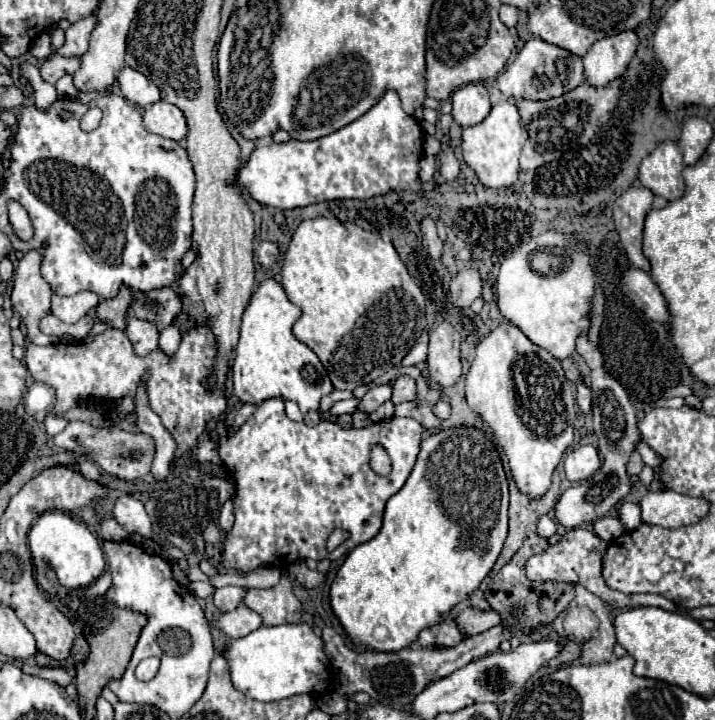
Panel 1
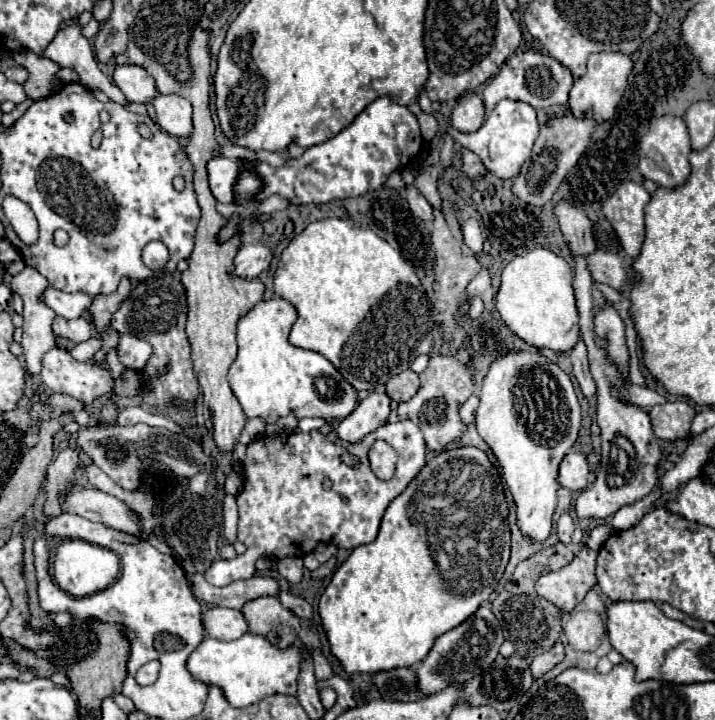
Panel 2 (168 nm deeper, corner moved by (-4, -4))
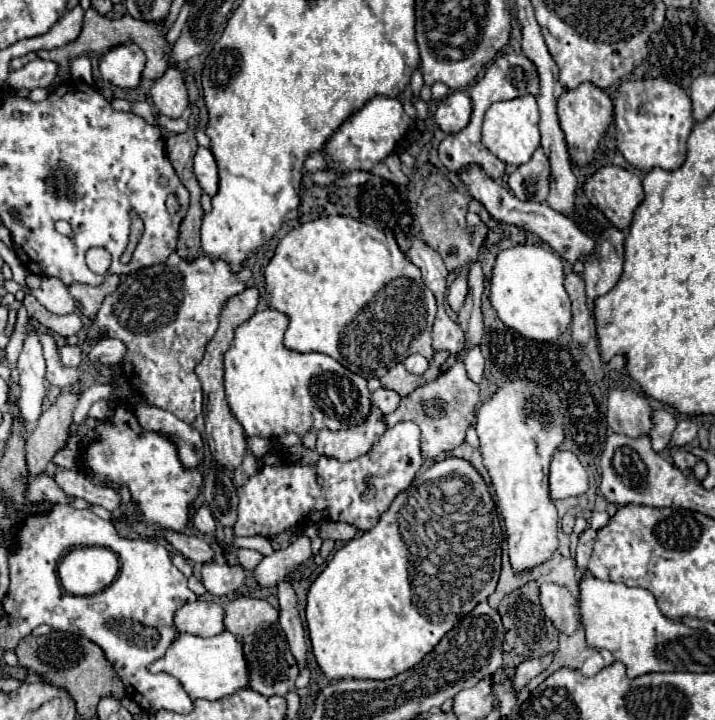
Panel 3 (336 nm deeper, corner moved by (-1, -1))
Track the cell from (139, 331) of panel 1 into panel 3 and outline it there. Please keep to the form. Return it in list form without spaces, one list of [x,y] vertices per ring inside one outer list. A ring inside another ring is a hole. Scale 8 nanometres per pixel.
[[[98,339],[96,345],[90,347],[86,353],[90,363],[102,363],[102,365],[114,365],[118,363],[126,353],[126,345],[118,339]]]

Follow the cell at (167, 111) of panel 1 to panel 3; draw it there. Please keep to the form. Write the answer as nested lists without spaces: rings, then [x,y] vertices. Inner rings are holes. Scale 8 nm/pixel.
[[[168,67],[166,73],[154,81],[150,95],[158,111],[170,119],[182,117],[182,113],[190,107],[184,73],[178,67]]]

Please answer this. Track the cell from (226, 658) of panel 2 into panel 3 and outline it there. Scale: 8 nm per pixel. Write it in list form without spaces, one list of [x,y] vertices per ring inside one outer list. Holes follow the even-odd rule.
[[[228,631],[208,637],[208,639],[196,637],[190,633],[180,633],[180,637],[176,637],[176,641],[172,641],[172,645],[168,647],[168,653],[164,653],[164,657],[160,657],[160,661],[154,661],[150,665],[150,671],[152,673],[162,671],[162,673],[176,677],[192,701],[222,699],[248,685],[248,681],[246,681],[248,669],[246,669],[242,645]]]

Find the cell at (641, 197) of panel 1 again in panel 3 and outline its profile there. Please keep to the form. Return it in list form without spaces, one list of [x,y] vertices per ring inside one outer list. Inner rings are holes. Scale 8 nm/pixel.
[[[616,165],[600,167],[586,179],[583,189],[590,204],[598,207],[618,229],[630,227],[634,209],[644,197],[640,173]]]

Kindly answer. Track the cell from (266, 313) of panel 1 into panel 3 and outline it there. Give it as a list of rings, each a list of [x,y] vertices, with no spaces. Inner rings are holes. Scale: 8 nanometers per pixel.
[[[264,309],[254,313],[246,323],[236,329],[236,337],[232,347],[224,355],[224,385],[226,385],[226,401],[236,421],[242,425],[246,437],[282,437],[288,433],[296,433],[304,437],[310,429],[352,429],[364,423],[368,417],[372,403],[370,391],[364,377],[348,371],[336,359],[324,353],[298,353],[290,351],[282,345],[284,331],[288,327],[288,317],[280,311]]]

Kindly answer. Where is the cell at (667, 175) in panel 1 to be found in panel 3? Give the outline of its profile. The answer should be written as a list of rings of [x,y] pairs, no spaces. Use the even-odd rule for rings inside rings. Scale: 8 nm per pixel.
[[[630,79],[624,81],[612,95],[616,147],[638,171],[662,167],[666,171],[678,169],[686,159],[686,139],[694,127],[692,101],[686,89],[664,79]]]

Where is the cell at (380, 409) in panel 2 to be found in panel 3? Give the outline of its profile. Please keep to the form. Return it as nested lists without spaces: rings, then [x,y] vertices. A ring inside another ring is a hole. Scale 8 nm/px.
[[[372,407],[372,413],[368,419],[350,431],[328,431],[322,429],[318,433],[316,451],[322,457],[334,457],[338,461],[352,461],[364,453],[368,453],[374,443],[382,437],[386,431],[386,423],[382,419],[382,411],[378,407]]]

